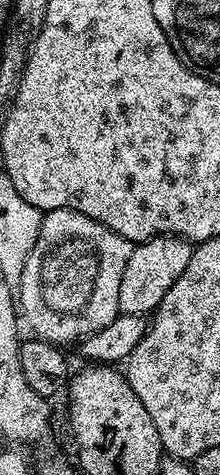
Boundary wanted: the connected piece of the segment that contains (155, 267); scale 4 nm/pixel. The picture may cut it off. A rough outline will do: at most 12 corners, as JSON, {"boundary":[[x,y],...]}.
{"boundary":[[163,234],[133,245],[121,314],[151,315],[190,264],[193,243]]}

